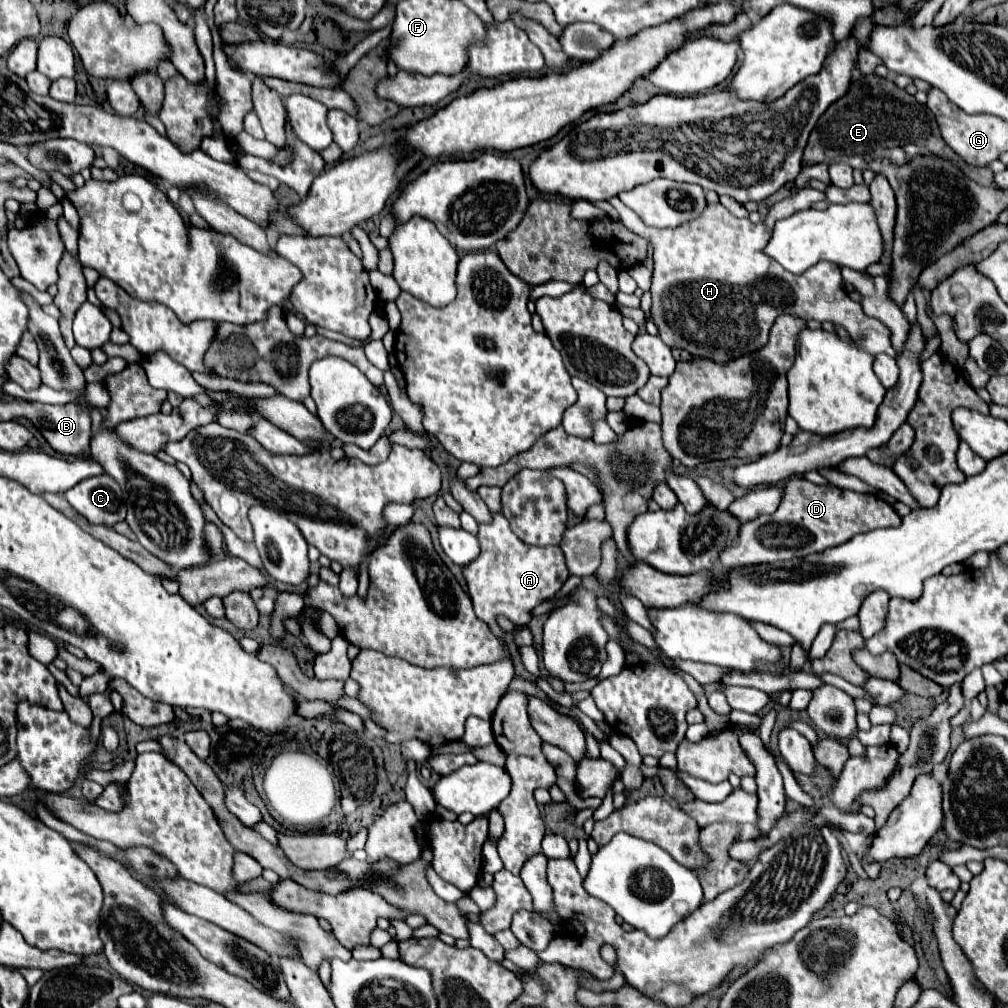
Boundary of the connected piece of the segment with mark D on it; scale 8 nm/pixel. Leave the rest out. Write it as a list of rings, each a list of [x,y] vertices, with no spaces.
[[[801,477],[789,479],[783,489],[785,497],[779,509],[771,515],[761,515],[755,521],[743,523],[739,541],[733,547],[721,551],[719,561],[725,569],[805,557],[829,547],[837,547],[859,533],[881,527],[897,527],[897,519],[901,519],[895,509],[879,495],[841,491],[835,485],[815,485]]]

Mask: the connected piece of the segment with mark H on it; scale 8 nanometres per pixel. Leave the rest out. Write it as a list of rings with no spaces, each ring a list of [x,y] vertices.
[[[611,197],[609,203],[617,209],[625,227],[649,239],[653,245],[655,269],[653,269],[653,283],[651,283],[651,295],[653,295],[651,319],[659,329],[659,337],[671,349],[673,347],[691,349],[693,355],[707,357],[715,363],[729,363],[737,357],[751,355],[761,347],[765,347],[765,343],[769,341],[769,329],[773,321],[779,315],[787,313],[805,321],[815,319],[819,323],[823,321],[837,323],[845,327],[847,333],[855,341],[859,341],[861,347],[871,355],[879,355],[879,353],[885,353],[889,357],[897,355],[897,351],[891,345],[891,331],[881,321],[867,317],[861,311],[861,305],[851,301],[847,293],[841,289],[841,271],[837,265],[829,261],[821,261],[809,267],[805,273],[793,275],[763,253],[765,245],[771,239],[771,229],[765,225],[765,221],[751,223],[749,219],[737,219],[729,215],[725,207],[715,203],[715,205],[707,205],[705,211],[689,223],[683,223],[673,229],[655,229],[641,223],[641,219],[637,219],[637,215],[633,215],[633,211],[629,211],[619,201],[619,197]]]

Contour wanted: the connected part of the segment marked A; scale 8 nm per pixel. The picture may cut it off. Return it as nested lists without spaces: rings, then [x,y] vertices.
[[[493,513],[491,517],[491,523],[479,525],[477,539],[481,555],[463,567],[463,577],[467,581],[475,615],[505,643],[505,631],[497,625],[497,617],[505,615],[513,623],[529,623],[533,609],[561,589],[569,571],[559,547],[527,545],[509,529],[509,521],[501,513]]]

